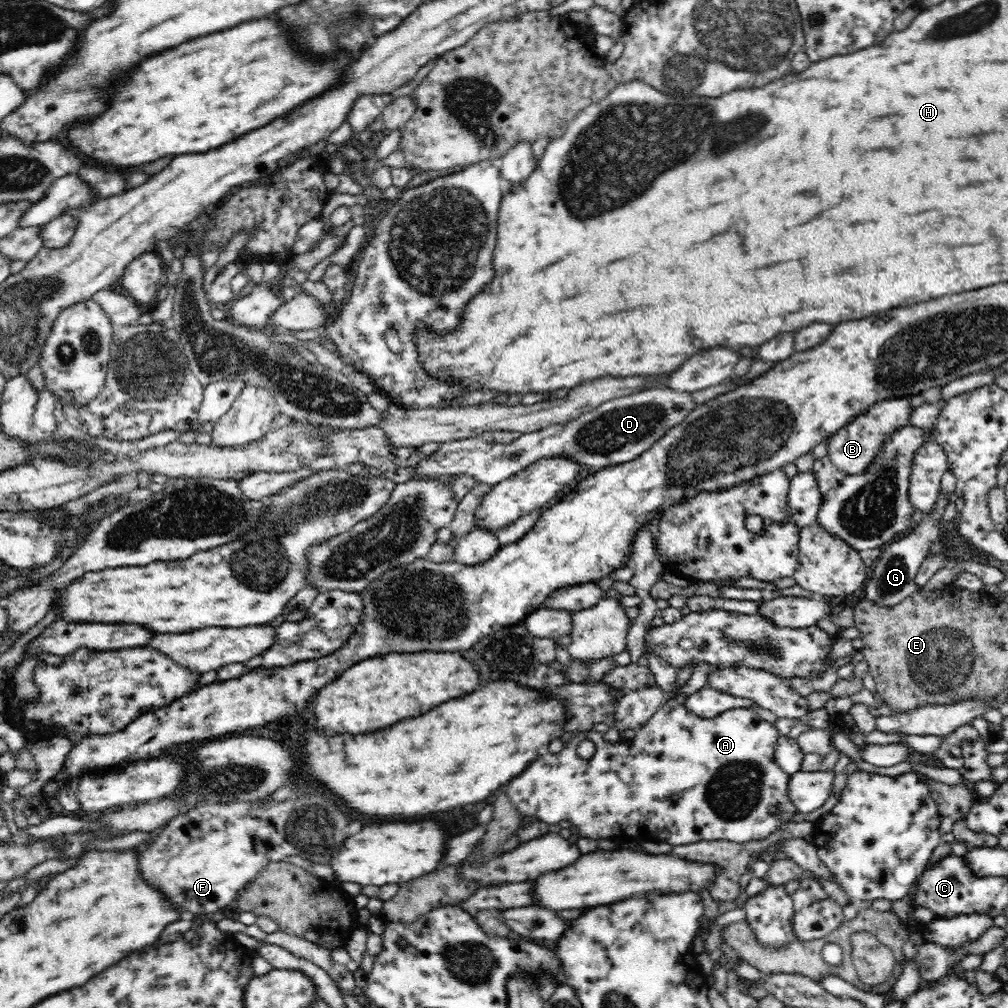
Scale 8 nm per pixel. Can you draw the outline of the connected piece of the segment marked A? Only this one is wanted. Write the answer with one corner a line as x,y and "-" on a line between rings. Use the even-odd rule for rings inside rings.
666,697
664,703
655,714
639,729
632,740
621,740
619,743
611,744
602,739
602,735
596,730
584,733
580,731
578,736
571,739
564,748
556,755
547,751
524,769
524,772
510,782
510,788
504,790
504,794
512,801
523,816
536,816
538,821
550,824
563,823
574,824
579,830
581,837
597,841
601,838
612,838
612,836
636,836
638,840
660,840
668,844
692,844
701,840
729,840
744,844
753,840
764,840
770,834
780,830
786,824
792,822
797,814
797,808
792,804
788,796
788,785
791,775
776,762
775,752
779,736
778,729
774,726
773,719
766,721
750,708
730,708
724,710
719,716
702,719
692,713
688,713
686,707
680,700
-
590,740
594,743
595,751
590,758
583,759
578,755
576,749
580,742

